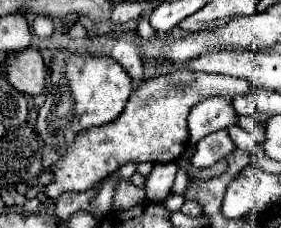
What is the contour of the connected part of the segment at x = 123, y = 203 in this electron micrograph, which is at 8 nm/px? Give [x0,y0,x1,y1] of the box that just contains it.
[112,179,146,209]

